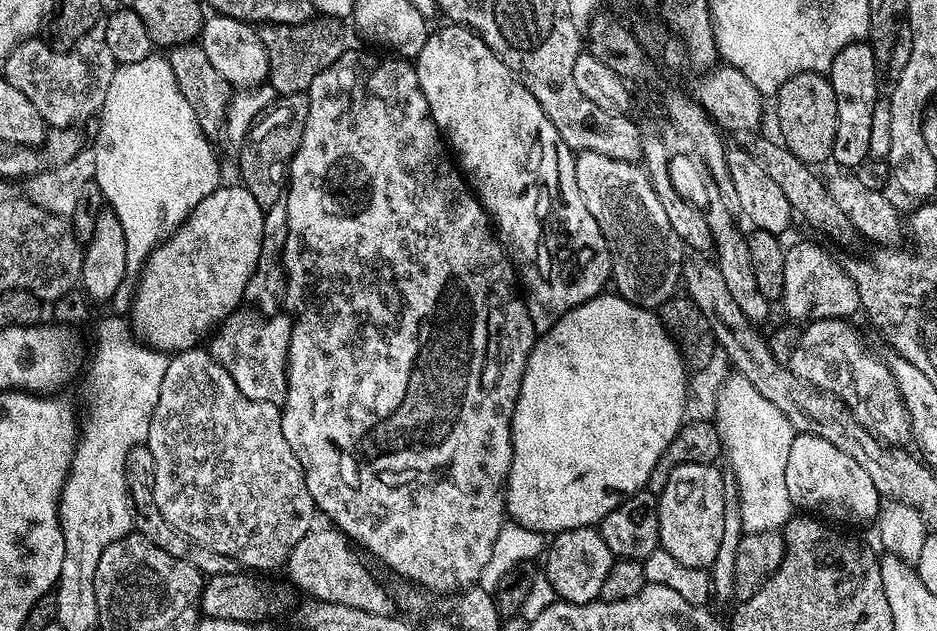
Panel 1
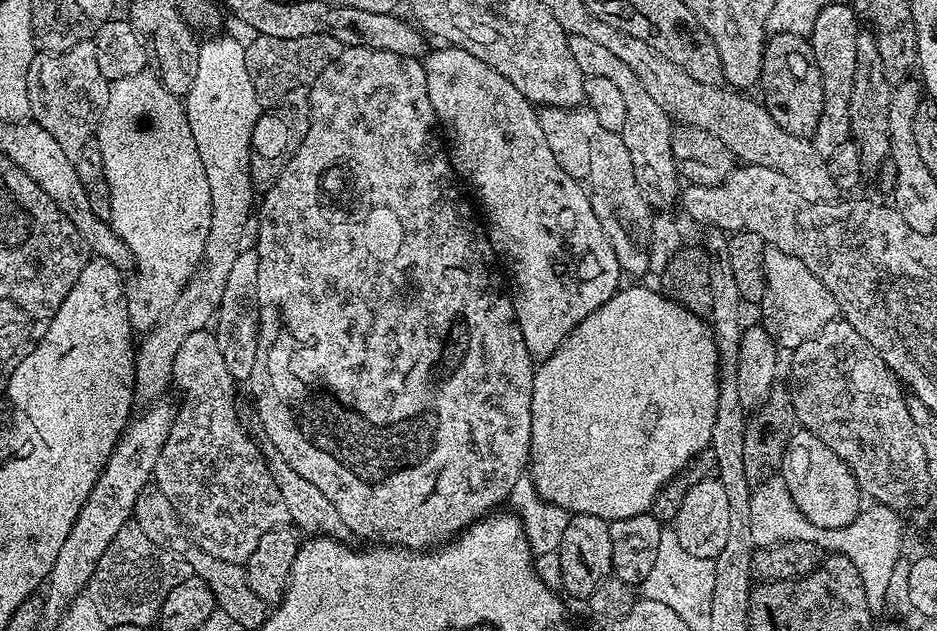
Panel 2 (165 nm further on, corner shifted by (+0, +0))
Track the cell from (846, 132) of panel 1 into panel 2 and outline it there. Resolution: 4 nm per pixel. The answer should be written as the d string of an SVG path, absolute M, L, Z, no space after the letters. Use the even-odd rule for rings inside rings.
M834 2L826 6L814 18L810 33L812 57L816 59L818 70L822 74L822 118L818 118L818 130L811 136L812 145L825 158L831 158L835 152L850 140L850 92L854 90L854 65L858 62L858 34L862 31L862 21L852 9L851 3Z

